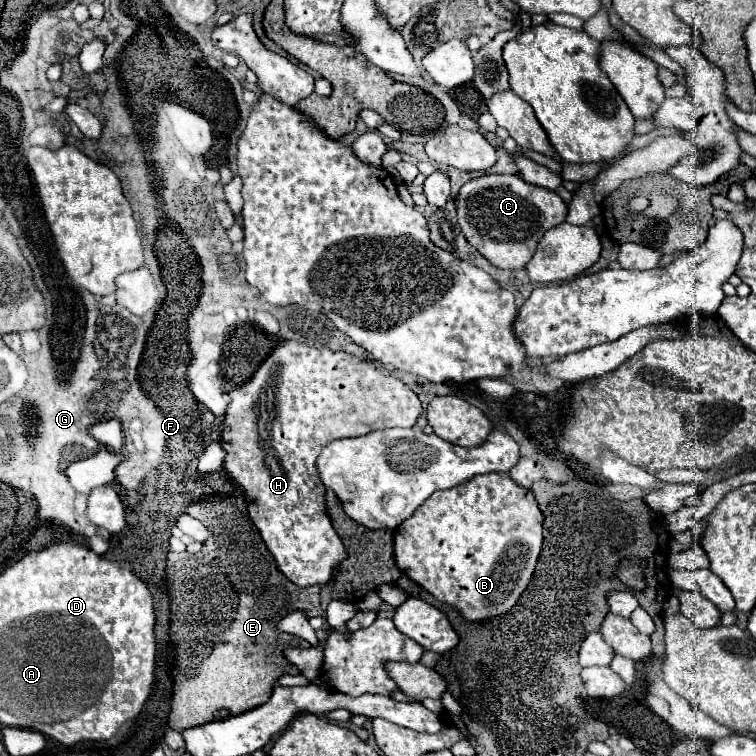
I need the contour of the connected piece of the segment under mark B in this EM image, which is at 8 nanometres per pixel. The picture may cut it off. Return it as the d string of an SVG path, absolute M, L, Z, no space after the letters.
M482 474L460 486L436 490L404 520L394 532L394 558L398 568L436 600L458 610L464 620L482 622L508 612L528 588L544 542L542 524L544 516L528 488L518 486L508 474Z

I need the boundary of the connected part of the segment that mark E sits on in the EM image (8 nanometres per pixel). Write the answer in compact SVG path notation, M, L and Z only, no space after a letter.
M224 470L206 474L198 472L194 480L194 502L188 506L188 512L177 519L171 532L169 550L162 550L164 546L146 544L146 566L134 566L134 572L146 580L154 600L170 600L170 638L174 644L176 668L168 726L182 732L184 728L242 714L268 702L280 676L298 674L298 668L284 658L284 648L310 646L302 638L290 636L286 632L276 632L276 620L282 620L292 610L302 610L308 618L324 616L324 612L318 600L320 586L300 588L288 582L286 576L278 570L258 528L248 516L244 490L236 486L236 482L230 480Z

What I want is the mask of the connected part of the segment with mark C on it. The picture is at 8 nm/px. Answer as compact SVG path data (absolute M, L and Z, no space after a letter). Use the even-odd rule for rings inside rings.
M488 174L466 182L456 198L456 210L466 240L486 260L506 270L524 268L534 256L544 232L562 224L568 214L568 206L556 192L532 186L518 174Z

